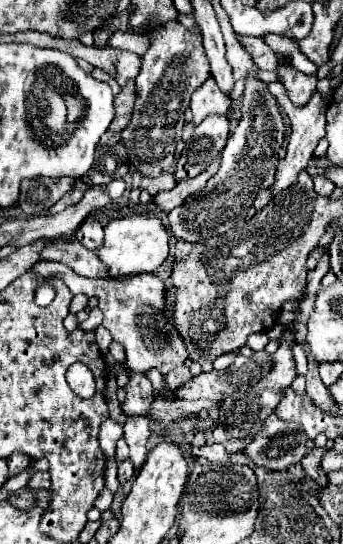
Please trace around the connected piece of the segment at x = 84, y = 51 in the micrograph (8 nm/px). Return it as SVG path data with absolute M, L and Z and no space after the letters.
M62 38L48 40L48 46L70 52L76 58L84 58L92 66L106 70L120 86L124 86L128 80L134 80L138 76L140 66L142 66L142 60L138 54L118 50L112 46L102 46L102 48L100 46L86 46L80 40L62 40Z

